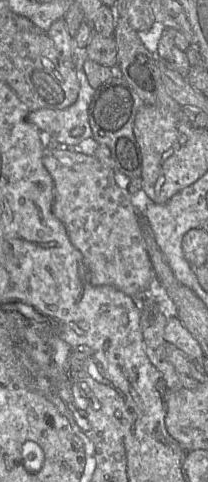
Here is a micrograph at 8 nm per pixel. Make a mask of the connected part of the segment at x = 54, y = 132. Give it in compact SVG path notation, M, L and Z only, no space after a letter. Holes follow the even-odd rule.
M75 44L72 61L80 83L75 103L60 110L39 109L29 112L28 119L46 137L46 146L56 144L75 149L82 141L93 135L88 119L88 107L96 89L91 87L83 71L85 60L87 60L86 49L77 48ZM75 127L83 128L83 133L79 136L72 136L71 131Z

